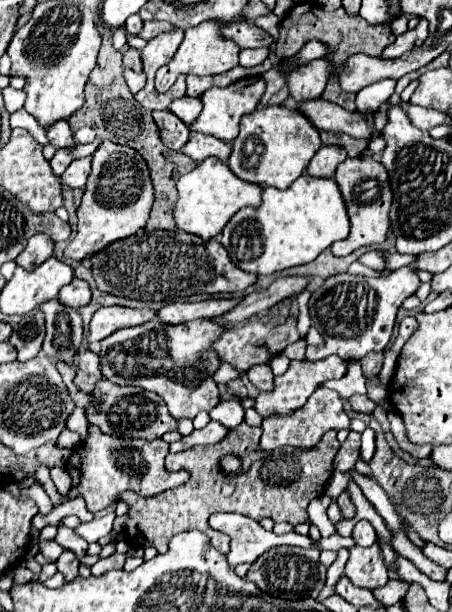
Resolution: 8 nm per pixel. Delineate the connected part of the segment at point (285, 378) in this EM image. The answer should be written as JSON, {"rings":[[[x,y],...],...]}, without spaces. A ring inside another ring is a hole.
{"rings":[[[330,356],[324,360],[316,360],[316,362],[308,362],[308,360],[292,360],[290,368],[282,374],[282,376],[274,376],[274,388],[268,392],[262,392],[256,398],[256,412],[260,416],[268,416],[268,414],[286,414],[290,410],[296,410],[300,406],[306,404],[308,396],[316,390],[318,384],[332,380],[332,378],[342,378],[346,374],[346,360],[338,358],[338,356]]]}

